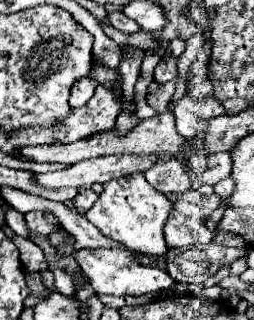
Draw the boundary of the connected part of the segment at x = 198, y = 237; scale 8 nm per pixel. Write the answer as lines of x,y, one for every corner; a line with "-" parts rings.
197,190
177,194
173,210
165,220
163,234
169,248
181,248
191,244
207,244
213,240
213,232
205,226
205,220
221,204
217,194
205,196

